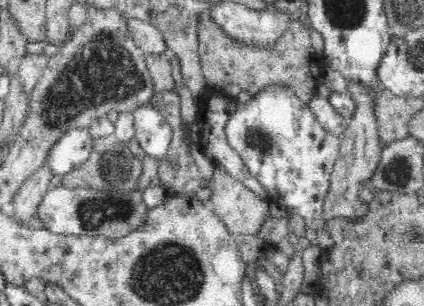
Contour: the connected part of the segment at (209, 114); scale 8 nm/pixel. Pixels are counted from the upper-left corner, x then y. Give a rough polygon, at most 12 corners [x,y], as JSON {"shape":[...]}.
{"shape":[[228,96],[200,101],[199,146],[209,162],[265,204],[265,187],[229,147],[225,124],[238,105]]}

